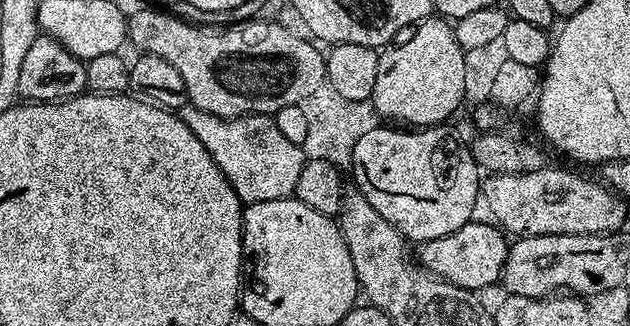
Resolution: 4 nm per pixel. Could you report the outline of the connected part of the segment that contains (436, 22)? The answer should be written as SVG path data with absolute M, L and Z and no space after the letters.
M442 16L425 18L399 41L388 45L379 56L377 84L373 84L369 99L375 106L378 117L407 128L430 128L446 123L446 118L462 104L463 97L467 94L468 55L461 44L457 44L454 25Z

